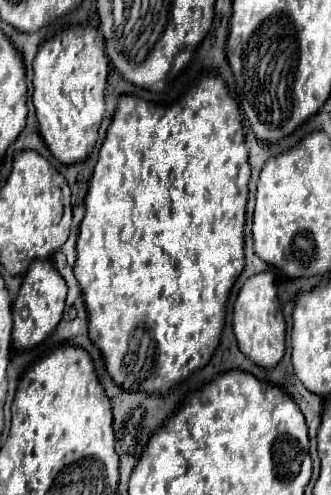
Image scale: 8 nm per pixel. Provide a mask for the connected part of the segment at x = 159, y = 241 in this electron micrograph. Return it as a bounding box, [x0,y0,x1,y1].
[75,73,251,395]

